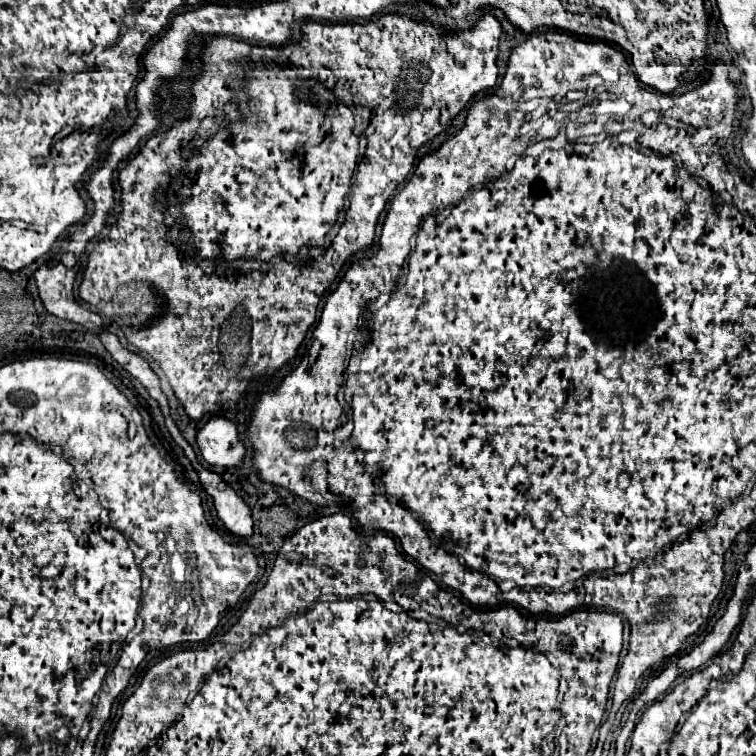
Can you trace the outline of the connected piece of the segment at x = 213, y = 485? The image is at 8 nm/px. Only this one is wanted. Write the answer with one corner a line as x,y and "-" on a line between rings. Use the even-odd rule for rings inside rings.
198,467
198,473
200,473
202,487
214,499
214,507
218,511
220,521
234,535
250,537
252,535
252,515
244,499
228,483
224,483
218,473
204,469
204,467

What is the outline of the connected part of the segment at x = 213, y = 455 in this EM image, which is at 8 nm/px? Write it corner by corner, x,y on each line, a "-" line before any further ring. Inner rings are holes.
212,417
198,431
198,447
204,461
216,467
240,467
246,457
236,425
226,417

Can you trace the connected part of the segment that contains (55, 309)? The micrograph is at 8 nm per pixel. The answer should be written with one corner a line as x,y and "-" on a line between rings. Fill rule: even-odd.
61,260
54,267
42,264
34,274
40,299
48,313
74,321
90,331
102,329
102,319
94,311
88,311
86,307
78,305
72,295
76,271
65,269

